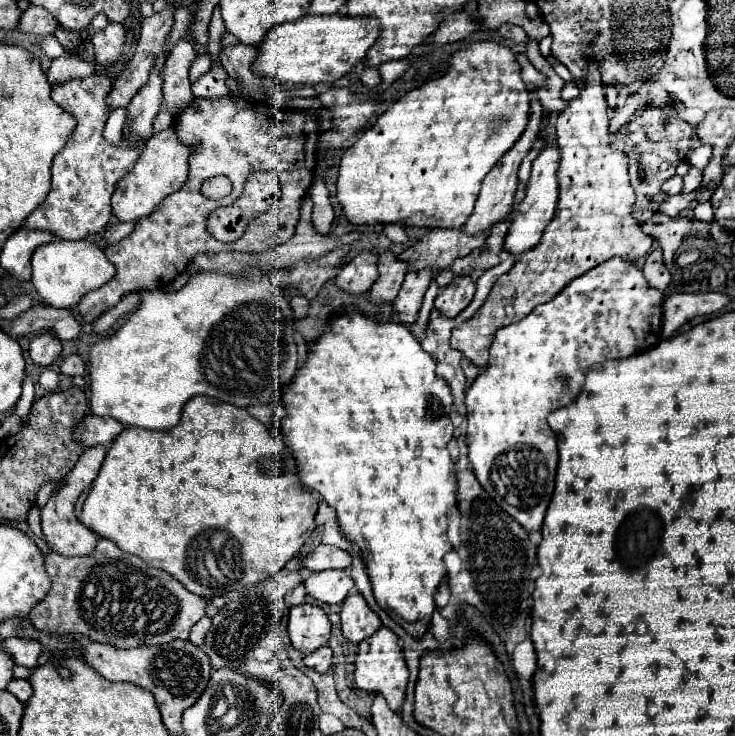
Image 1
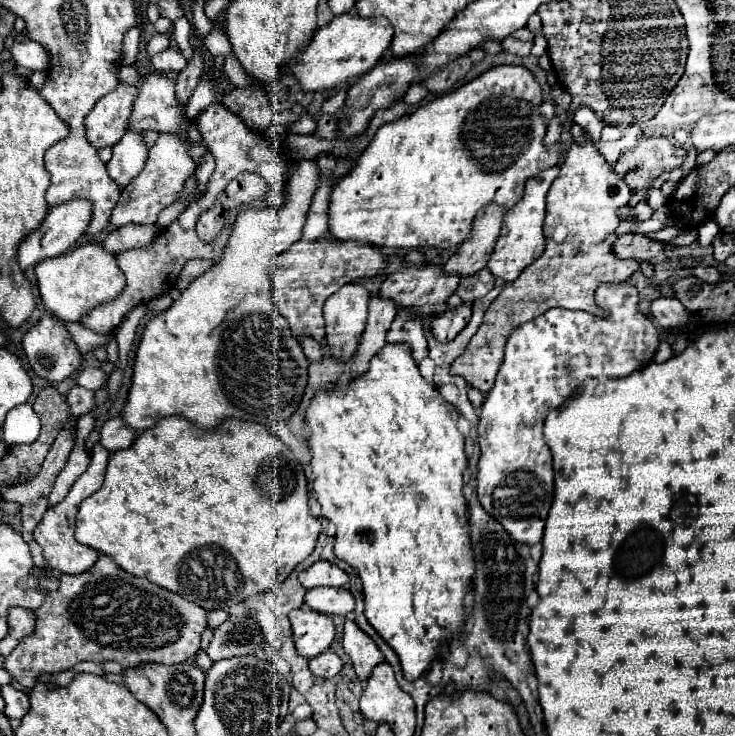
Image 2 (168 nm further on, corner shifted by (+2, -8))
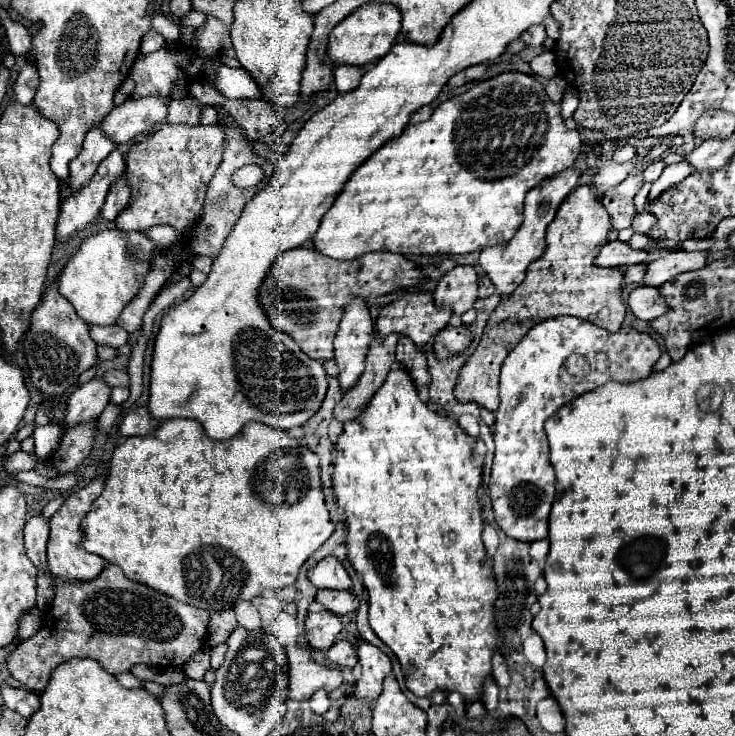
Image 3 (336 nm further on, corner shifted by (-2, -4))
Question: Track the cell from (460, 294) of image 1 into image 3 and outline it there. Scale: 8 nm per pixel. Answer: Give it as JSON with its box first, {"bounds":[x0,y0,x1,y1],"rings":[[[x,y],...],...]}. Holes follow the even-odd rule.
{"bounds":[434,324,472,358],"rings":[[[466,324],[460,326],[446,326],[438,336],[434,338],[434,350],[440,358],[454,356],[468,348],[472,342],[472,328]]]}

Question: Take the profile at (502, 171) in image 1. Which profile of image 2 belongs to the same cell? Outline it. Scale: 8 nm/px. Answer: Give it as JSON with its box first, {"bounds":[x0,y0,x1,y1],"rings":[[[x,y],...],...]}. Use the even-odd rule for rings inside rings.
{"bounds":[444,206,506,278],"rings":[[[486,206],[476,216],[470,240],[466,244],[458,246],[458,252],[450,256],[450,260],[444,264],[444,274],[458,274],[460,278],[472,276],[480,272],[486,266],[486,256],[490,254],[490,248],[494,248],[494,240],[498,238],[498,228],[502,228],[502,216],[506,214],[504,208]]]}

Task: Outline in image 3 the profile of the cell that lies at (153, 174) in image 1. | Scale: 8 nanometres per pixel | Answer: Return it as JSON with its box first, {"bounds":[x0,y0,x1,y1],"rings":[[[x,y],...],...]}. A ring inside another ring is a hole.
{"bounds":[118,124,224,232],"rings":[[[162,124],[148,140],[134,144],[126,154],[132,182],[132,198],[118,214],[120,230],[146,230],[156,224],[170,224],[178,232],[190,230],[200,218],[210,178],[222,160],[224,132],[220,126]]]}

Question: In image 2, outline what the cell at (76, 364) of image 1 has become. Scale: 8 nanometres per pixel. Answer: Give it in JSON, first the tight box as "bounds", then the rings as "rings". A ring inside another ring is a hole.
{"bounds":[78,368,106,392],"rings":[[[86,368],[78,374],[78,384],[96,392],[98,388],[102,388],[106,382],[106,374],[102,368]]]}

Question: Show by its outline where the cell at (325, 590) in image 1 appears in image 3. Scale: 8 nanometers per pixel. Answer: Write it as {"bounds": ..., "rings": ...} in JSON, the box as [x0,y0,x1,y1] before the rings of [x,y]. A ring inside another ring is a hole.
{"bounds":[316,590,358,614],"rings":[[[318,590],[316,602],[334,614],[350,614],[358,608],[358,598],[352,590]]]}

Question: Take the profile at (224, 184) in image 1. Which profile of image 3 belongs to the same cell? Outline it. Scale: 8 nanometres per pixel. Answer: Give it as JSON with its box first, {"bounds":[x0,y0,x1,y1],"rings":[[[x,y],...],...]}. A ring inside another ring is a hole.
{"bounds":[102,96,170,144],"rings":[[[146,96],[146,98],[138,98],[138,100],[128,98],[124,104],[116,106],[110,112],[110,116],[106,116],[106,120],[102,120],[102,130],[116,144],[130,142],[136,134],[146,132],[148,128],[158,128],[160,124],[164,124],[168,118],[168,106],[170,106],[170,100],[162,98],[162,96]]]}

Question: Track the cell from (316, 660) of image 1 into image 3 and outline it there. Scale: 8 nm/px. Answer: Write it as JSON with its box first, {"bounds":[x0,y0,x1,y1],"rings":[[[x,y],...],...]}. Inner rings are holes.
{"bounds":[326,640,358,668],"rings":[[[338,640],[338,642],[326,652],[326,658],[328,658],[328,662],[334,664],[334,666],[348,666],[348,668],[356,666],[356,662],[358,662],[358,656],[356,656],[354,646],[352,646],[350,642],[346,642],[346,640]]]}

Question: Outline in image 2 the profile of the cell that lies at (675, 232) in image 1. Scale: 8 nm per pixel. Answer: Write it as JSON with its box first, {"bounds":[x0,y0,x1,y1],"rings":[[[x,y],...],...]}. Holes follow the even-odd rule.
{"bounds":[612,234,664,264],"rings":[[[624,234],[612,244],[612,250],[622,260],[638,260],[638,262],[650,262],[650,264],[664,264],[664,244],[646,238],[644,234]]]}

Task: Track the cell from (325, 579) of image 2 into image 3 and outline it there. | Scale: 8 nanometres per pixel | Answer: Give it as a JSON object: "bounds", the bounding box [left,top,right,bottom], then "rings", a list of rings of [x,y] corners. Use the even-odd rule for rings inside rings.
{"bounds":[308,556,352,588],"rings":[[[326,556],[308,570],[308,580],[316,588],[352,588],[352,580],[336,556]]]}

